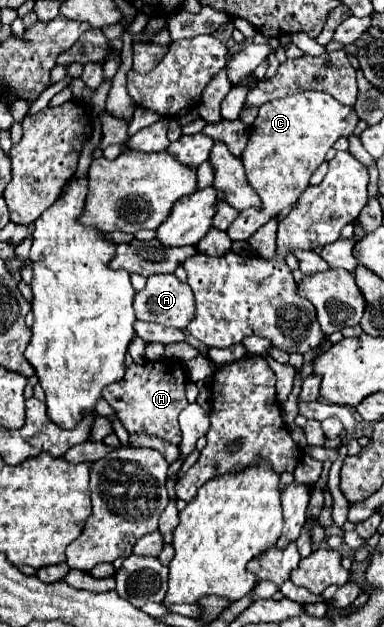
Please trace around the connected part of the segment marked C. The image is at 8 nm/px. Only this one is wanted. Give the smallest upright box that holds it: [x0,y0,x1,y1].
[227,91,359,241]

